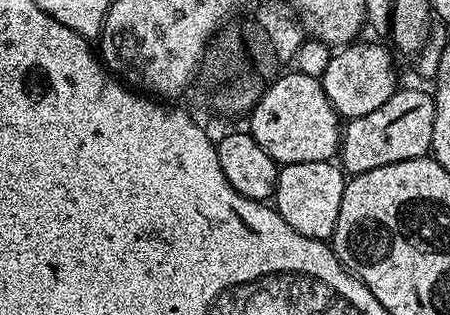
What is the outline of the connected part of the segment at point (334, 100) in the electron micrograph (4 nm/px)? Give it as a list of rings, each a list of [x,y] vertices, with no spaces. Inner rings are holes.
[[[362,41],[344,45],[338,51],[332,52],[329,63],[323,66],[323,90],[331,106],[343,119],[369,115],[369,111],[377,111],[377,107],[381,107],[385,99],[393,96],[397,88],[392,50],[386,44],[374,45],[371,41]]]

